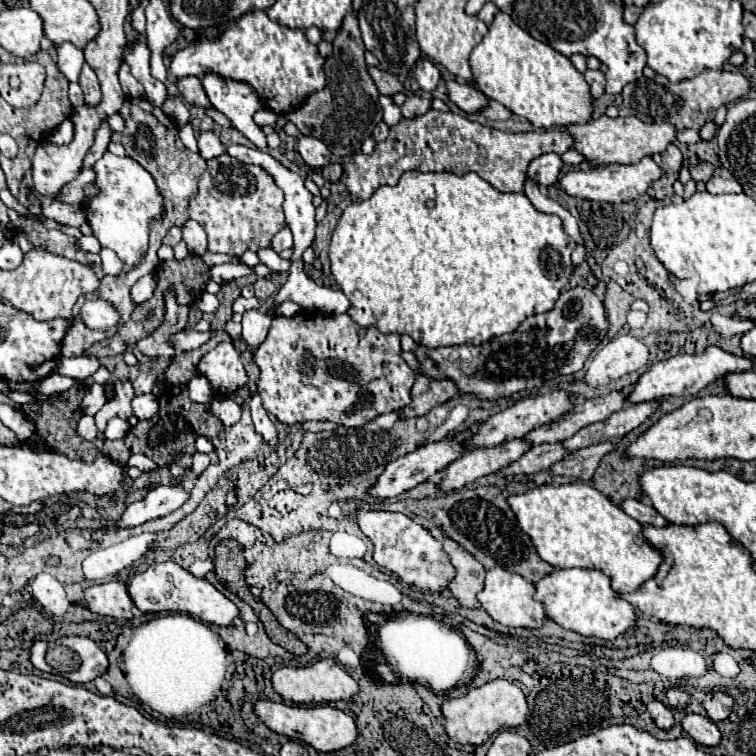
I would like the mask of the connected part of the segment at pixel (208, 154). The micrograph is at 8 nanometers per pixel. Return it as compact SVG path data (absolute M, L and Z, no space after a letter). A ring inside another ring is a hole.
M201 132L199 136L199 154L209 160L209 158L217 158L221 154L225 154L225 146L221 144L219 136L215 136L213 132Z

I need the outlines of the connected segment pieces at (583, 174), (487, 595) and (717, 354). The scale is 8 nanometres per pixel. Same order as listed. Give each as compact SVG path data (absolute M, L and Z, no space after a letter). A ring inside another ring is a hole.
M645 156L637 164L607 164L607 166L597 166L589 170L571 170L563 176L561 188L571 194L579 196L585 200L601 200L601 202L629 202L637 200L641 194L645 194L655 180L663 176L663 168L657 166L657 162L651 156Z
M493 568L493 570L487 570L485 588L477 596L477 600L479 600L481 608L485 608L487 614L493 620L497 620L499 624L521 626L521 628L541 628L547 614L545 614L545 606L541 602L537 602L533 598L533 594L535 594L535 586L531 582L527 582L525 578L521 578L519 574L511 574L503 568Z
M709 346L703 354L695 354L695 356L677 354L673 358L657 362L647 372L643 372L641 378L635 382L633 390L627 394L627 402L639 404L639 402L655 402L655 400L669 398L669 396L693 396L699 390L703 390L709 382L721 380L727 372L751 370L751 368L753 368L751 360L747 360L743 356L733 356L725 350L721 350L719 346Z

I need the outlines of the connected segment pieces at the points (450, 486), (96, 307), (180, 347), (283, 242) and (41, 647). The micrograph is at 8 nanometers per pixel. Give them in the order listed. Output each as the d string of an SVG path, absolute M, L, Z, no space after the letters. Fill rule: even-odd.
M523 438L505 442L503 446L495 446L491 450L469 450L463 452L451 466L445 468L445 476L439 482L441 492L459 490L467 484L473 484L477 478L499 472L511 462L519 460L531 448Z
M93 298L93 300L85 300L83 302L83 306L81 306L81 320L83 320L83 324L87 328L105 332L105 330L117 326L119 312L107 300Z
M183 330L183 332L177 332L173 336L173 346L177 352L185 352L185 350L193 350L193 348L199 348L201 344L205 344L209 338L211 338L211 330L209 332L197 332L197 330Z
M283 228L279 234L275 234L271 238L271 250L275 250L277 254L285 248L291 248L293 246L293 238L291 238L291 230L289 228Z
M35 642L31 648L31 662L37 670L41 672L55 672L47 662L45 662L45 652L47 652L47 642Z

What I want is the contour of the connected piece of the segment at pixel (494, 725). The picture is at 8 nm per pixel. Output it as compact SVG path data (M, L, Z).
M497 678L493 682L487 682L481 688L469 690L465 696L447 700L443 704L443 716L445 716L445 730L451 740L459 744L485 744L493 734L501 730L511 730L517 726L523 726L527 720L527 702L521 688L505 678Z

